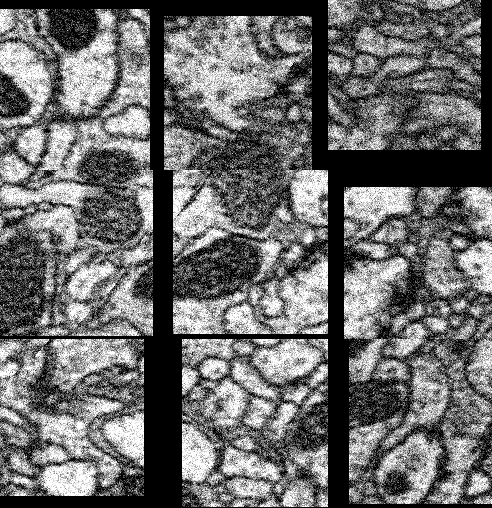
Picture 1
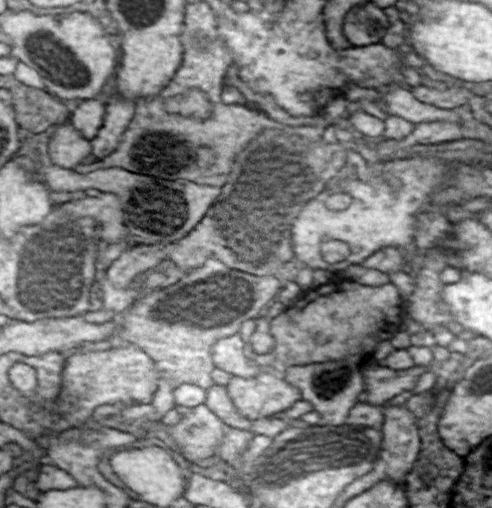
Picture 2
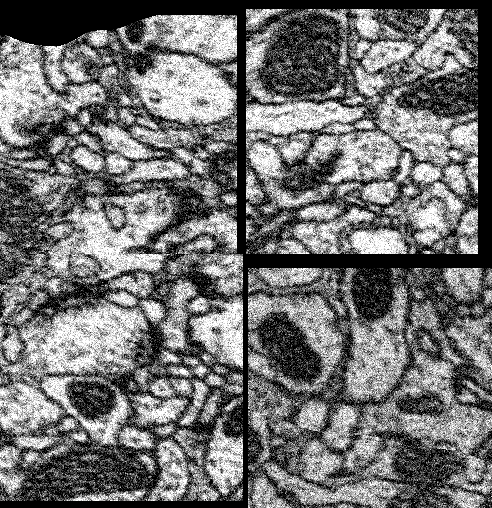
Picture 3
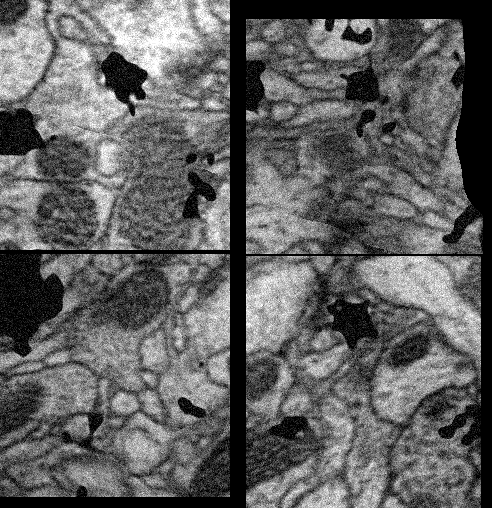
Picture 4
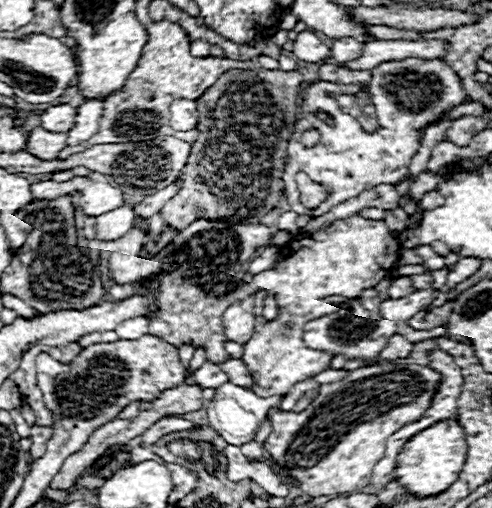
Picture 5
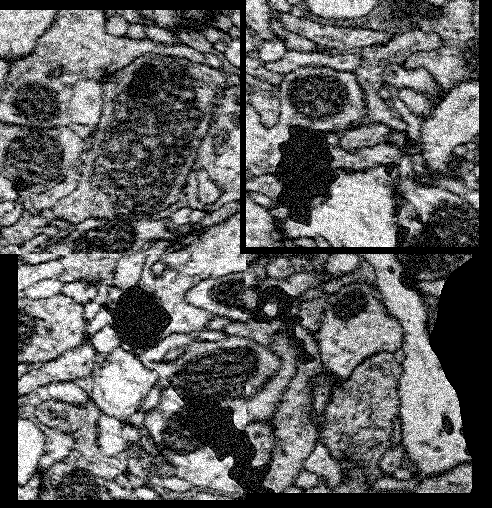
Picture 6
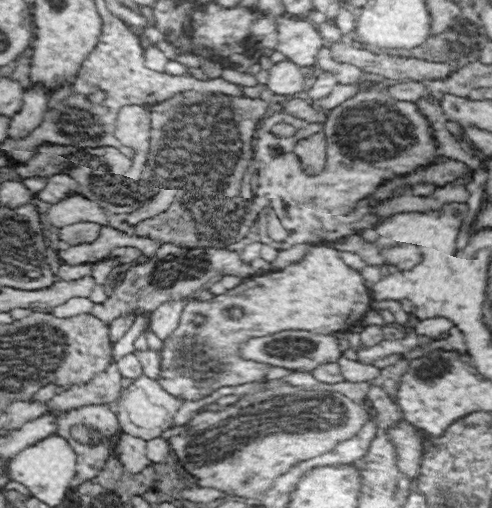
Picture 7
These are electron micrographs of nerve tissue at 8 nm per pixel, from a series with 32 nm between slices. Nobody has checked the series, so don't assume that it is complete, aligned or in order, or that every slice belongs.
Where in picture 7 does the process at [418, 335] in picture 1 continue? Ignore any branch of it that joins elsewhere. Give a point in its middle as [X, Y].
[370, 336]

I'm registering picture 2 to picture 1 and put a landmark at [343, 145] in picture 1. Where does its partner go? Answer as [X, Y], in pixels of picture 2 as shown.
[368, 206]

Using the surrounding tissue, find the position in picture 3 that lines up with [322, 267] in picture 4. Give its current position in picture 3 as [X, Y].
[154, 319]

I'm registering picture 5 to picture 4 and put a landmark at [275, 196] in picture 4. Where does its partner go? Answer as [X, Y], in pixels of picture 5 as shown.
[363, 150]

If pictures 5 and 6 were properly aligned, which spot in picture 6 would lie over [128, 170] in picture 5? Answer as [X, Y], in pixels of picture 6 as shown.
[20, 161]

